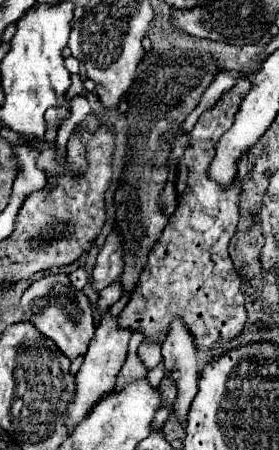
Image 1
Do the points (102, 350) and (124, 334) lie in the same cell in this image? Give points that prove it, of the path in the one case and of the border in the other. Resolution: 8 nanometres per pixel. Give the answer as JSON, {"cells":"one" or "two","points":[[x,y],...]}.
{"cells":"one","points":[[113,339]]}

